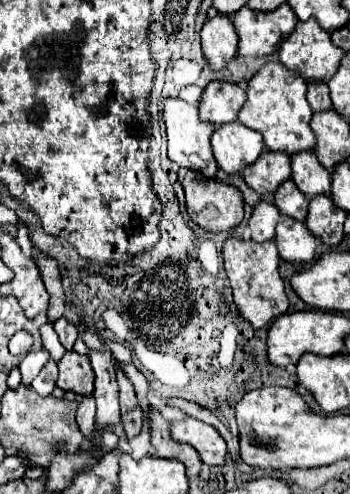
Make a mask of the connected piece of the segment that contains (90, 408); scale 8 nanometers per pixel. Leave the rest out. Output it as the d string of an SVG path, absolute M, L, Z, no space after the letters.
M83 397L77 409L77 425L83 429L85 437L91 435L91 429L95 427L95 399L93 397Z

